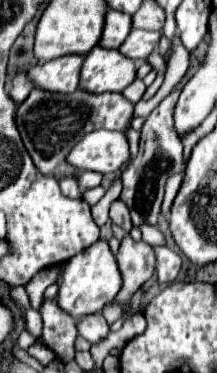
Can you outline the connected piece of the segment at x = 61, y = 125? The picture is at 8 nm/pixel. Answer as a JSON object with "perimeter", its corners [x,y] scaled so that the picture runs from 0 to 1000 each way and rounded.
{"perimeter":[[[152,236],[143,252],[88,279],[78,295],[78,343],[97,354],[106,386],[152,424],[152,440],[198,472],[300,477],[364,472],[355,450],[309,440],[309,408],[355,386],[355,375],[429,349],[576,349],[613,316],[613,279],[576,268],[539,247],[493,252],[419,252],[355,241],[346,252],[281,247],[189,247],[189,236]]]}

